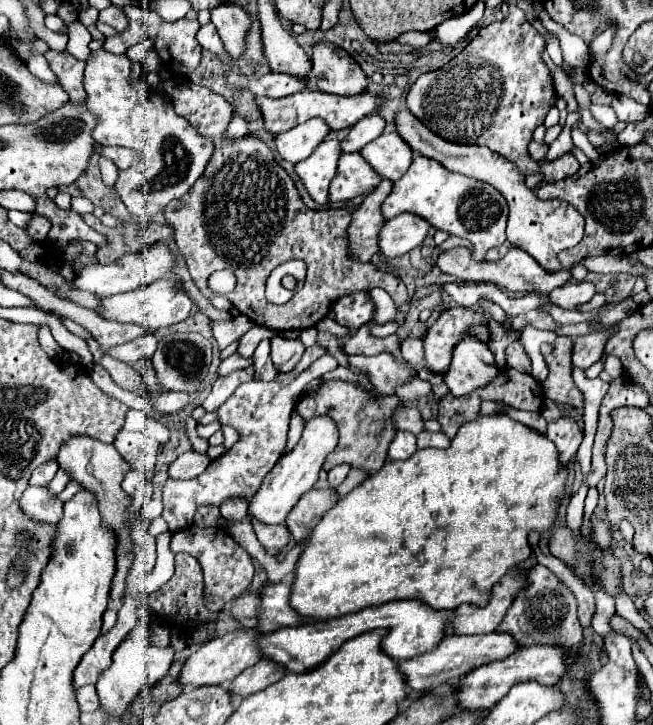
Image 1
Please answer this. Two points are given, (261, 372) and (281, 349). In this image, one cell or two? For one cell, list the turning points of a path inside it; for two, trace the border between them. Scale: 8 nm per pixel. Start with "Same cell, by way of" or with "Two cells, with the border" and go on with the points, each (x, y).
Two cells, with the border (269, 340), (271, 347), (270, 357), (273, 361), (275, 370), (278, 370), (279, 373)

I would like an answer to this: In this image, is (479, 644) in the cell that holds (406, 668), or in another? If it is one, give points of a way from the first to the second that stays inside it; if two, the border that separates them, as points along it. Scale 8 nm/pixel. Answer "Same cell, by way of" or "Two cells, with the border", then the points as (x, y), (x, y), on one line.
Same cell, by way of (461, 648), (480, 647)

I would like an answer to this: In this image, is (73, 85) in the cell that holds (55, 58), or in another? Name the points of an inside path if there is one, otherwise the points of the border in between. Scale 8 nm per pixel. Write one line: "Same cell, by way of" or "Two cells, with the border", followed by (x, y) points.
Same cell, by way of (63, 75)

